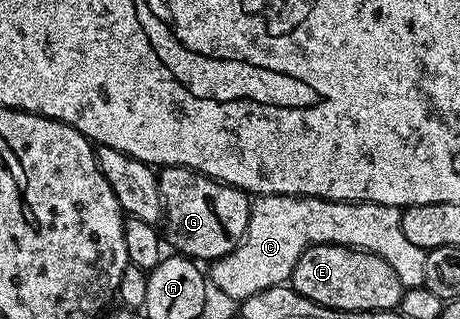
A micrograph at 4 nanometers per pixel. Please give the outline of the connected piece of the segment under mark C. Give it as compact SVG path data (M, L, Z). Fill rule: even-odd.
M260 196L252 203L249 226L245 230L245 238L229 254L214 261L209 268L209 280L215 284L234 302L242 302L253 294L261 294L261 290L269 290L278 284L286 285L293 274L293 266L297 266L297 258L305 254L309 246L318 244L336 244L346 248L362 248L365 252L377 254L377 258L385 258L397 278L401 278L404 289L421 288L425 282L425 258L428 249L409 242L405 230L401 230L402 211L384 204L365 204L346 200L322 200L316 196Z

